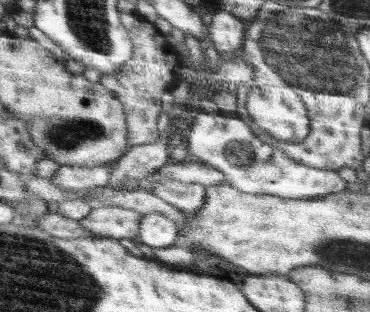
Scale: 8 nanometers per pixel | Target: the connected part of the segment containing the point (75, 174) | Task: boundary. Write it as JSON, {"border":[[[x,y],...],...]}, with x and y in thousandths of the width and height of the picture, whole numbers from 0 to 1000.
{"border":[[[316,516],[286,522],[276,535],[227,535],[216,529],[168,532],[135,577],[173,609],[284,596],[311,542]]]}

